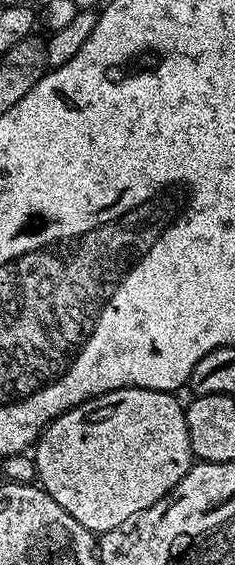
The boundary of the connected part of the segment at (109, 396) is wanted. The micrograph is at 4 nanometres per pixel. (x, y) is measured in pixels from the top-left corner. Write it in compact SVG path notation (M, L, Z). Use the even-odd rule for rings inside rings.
M119 388L113 392L96 396L76 408L71 408L69 412L64 412L58 419L51 420L44 427L44 431L41 432L39 440L34 445L36 480L39 487L43 488L46 494L50 494L50 498L54 498L54 502L58 502L58 506L62 506L62 510L66 510L66 514L70 514L70 518L82 522L82 526L86 526L86 530L90 530L93 534L103 534L114 530L118 526L122 526L122 522L126 522L126 518L154 506L154 502L158 502L163 496L171 492L172 487L192 469L194 463L190 434L186 430L185 405L179 404L175 400L176 398L170 392L146 390L145 388Z

